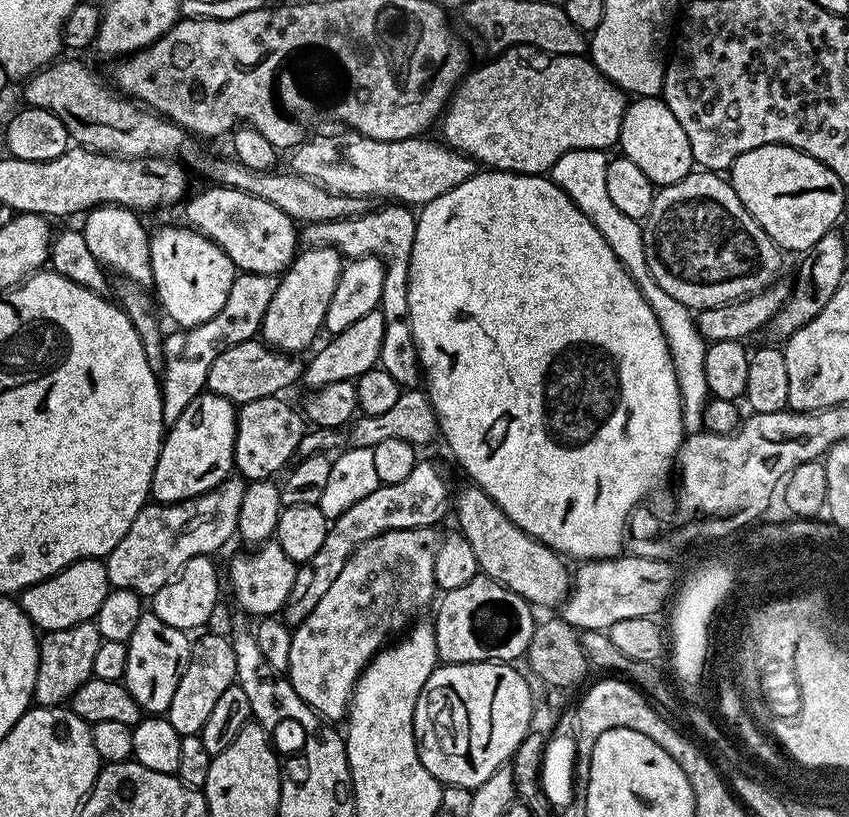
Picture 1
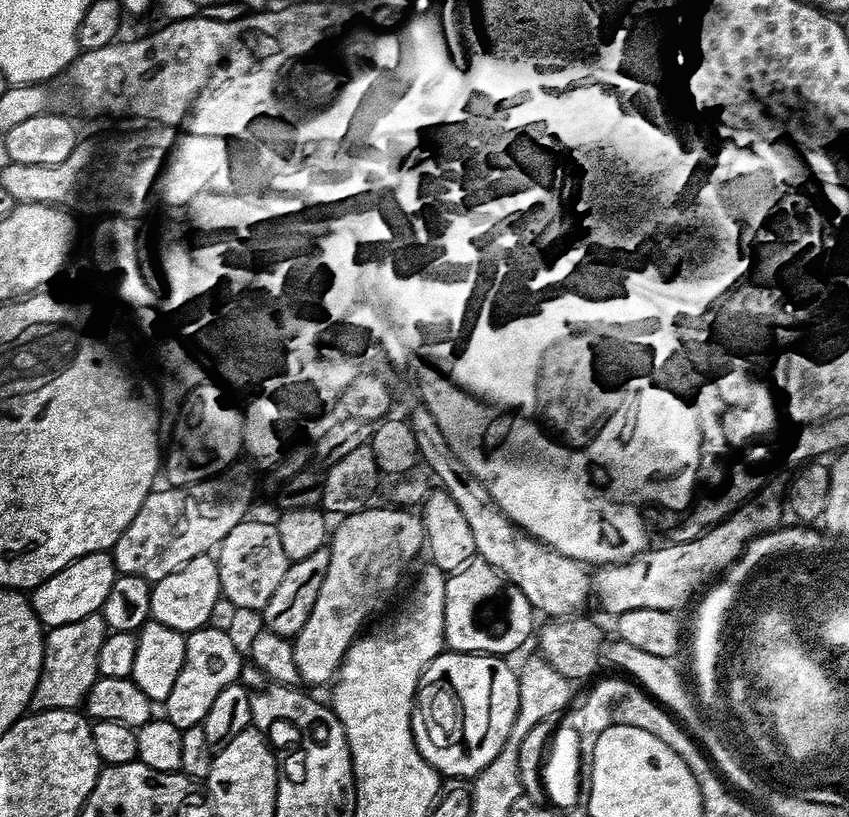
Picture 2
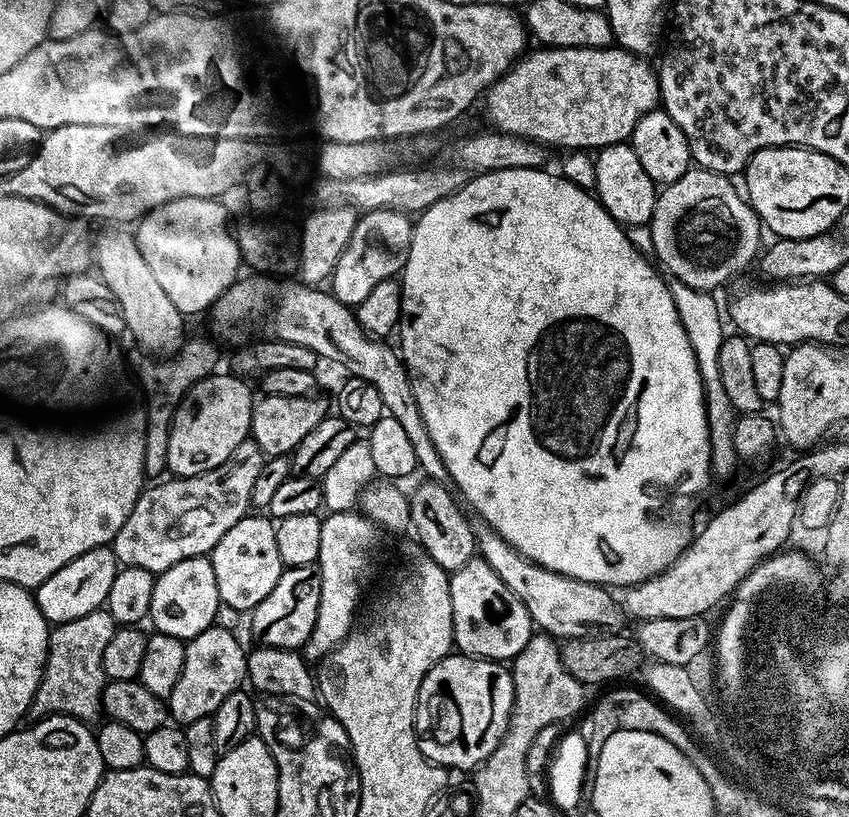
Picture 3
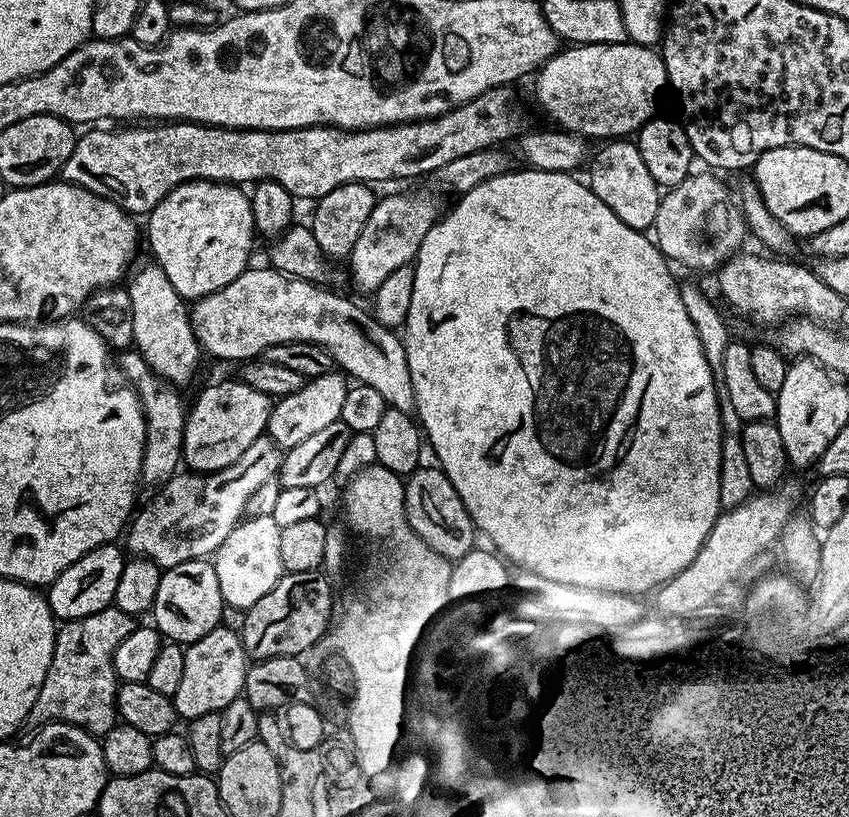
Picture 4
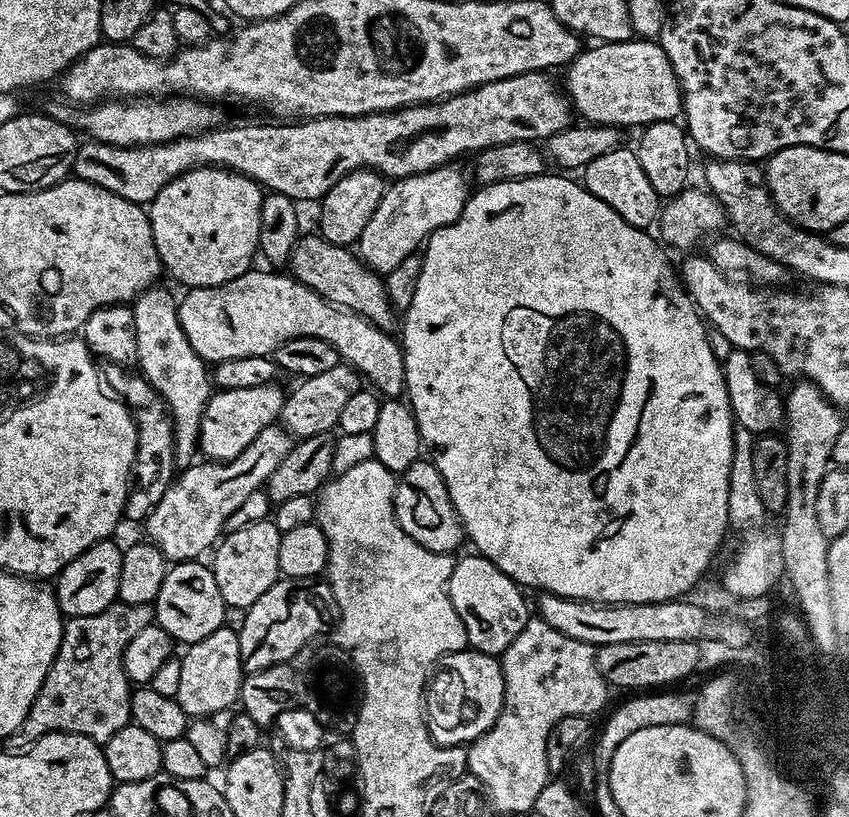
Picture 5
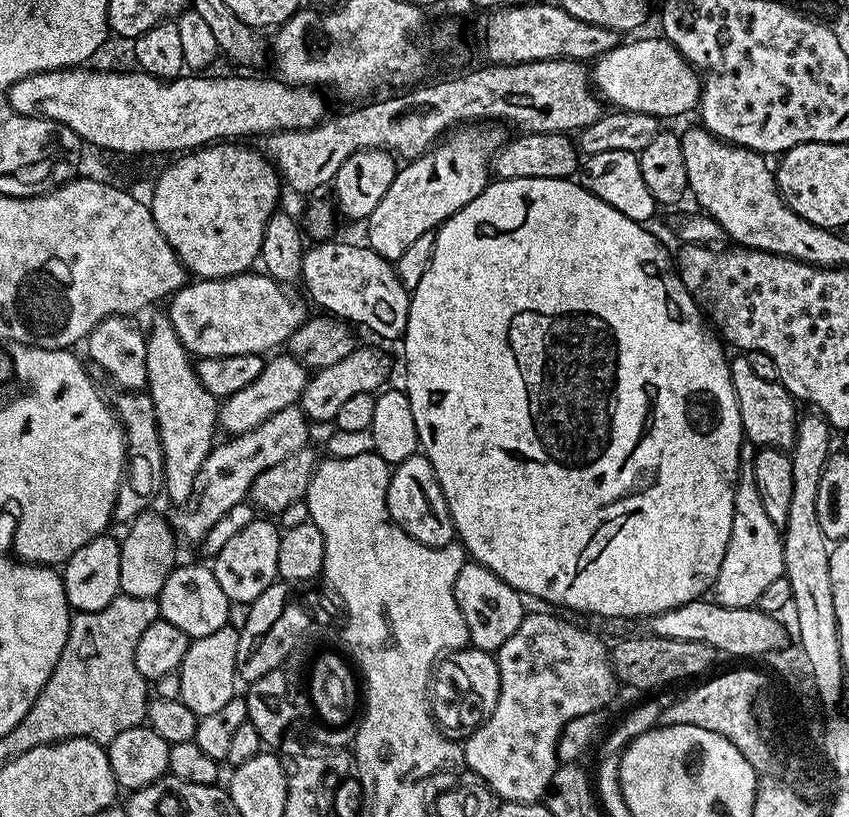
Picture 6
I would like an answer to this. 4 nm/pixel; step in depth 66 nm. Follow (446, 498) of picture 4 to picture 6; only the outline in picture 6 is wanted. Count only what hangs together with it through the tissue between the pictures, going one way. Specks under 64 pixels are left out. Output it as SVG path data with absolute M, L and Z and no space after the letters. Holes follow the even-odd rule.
M422 454L406 458L391 469L388 478L388 512L397 526L410 534L410 538L431 548L444 548L453 543L456 536L456 527L442 494L438 474L434 474L434 466Z

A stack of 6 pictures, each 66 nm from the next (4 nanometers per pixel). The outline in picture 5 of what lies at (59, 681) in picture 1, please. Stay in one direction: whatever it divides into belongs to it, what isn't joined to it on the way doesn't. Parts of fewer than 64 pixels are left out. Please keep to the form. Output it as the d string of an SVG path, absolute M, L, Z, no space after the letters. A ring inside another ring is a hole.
M119 602L111 604L106 610L102 610L98 614L90 614L89 616L73 616L64 625L64 633L62 634L62 642L58 654L54 658L54 662L50 666L50 670L46 674L46 682L42 682L42 690L38 690L38 698L34 698L34 706L30 706L30 714L26 714L26 718L22 722L22 726L10 738L10 744L13 749L20 750L25 746L34 743L38 738L42 738L51 732L73 732L74 734L82 734L86 738L95 740L97 744L103 746L110 738L114 738L114 734L118 734L118 730L122 730L122 726L129 724L132 718L132 693L133 685L128 679L126 670L124 669L124 651L126 646L130 646L134 634L138 634L138 630L146 630L146 626L153 623L154 608L152 604L121 604Z

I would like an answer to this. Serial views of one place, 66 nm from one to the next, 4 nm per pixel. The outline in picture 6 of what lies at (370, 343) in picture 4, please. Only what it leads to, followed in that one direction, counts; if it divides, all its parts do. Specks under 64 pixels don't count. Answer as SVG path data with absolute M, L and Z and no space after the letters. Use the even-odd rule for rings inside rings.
M260 270L237 272L219 278L196 278L193 279L193 281L193 284L192 281L185 283L183 288L179 288L179 290L172 293L166 304L166 307L168 307L168 309L166 309L166 315L170 323L174 326L174 334L178 334L178 338L184 343L185 348L187 348L189 353L196 358L201 356L225 356L226 354L254 354L255 352L261 354L271 353L273 350L276 350L271 350L271 348L276 348L279 344L281 347L281 345L290 338L290 334L294 334L296 327L298 327L299 324L304 323L310 316L310 312L307 312L307 310L304 309L305 301L303 299L300 301L298 297L291 296L291 294L288 293L291 291L289 291L285 285L278 283L278 281L272 279L271 276Z

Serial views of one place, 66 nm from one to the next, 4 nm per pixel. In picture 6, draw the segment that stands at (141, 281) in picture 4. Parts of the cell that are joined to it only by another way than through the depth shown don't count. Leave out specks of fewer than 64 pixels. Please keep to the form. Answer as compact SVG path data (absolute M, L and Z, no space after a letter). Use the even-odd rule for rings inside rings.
M167 315L152 320L146 335L146 391L154 402L158 434L162 438L164 455L164 487L176 506L184 506L193 499L198 488L200 471L212 453L218 433L218 397L210 394L196 374L193 357L184 343L174 334L174 326Z

